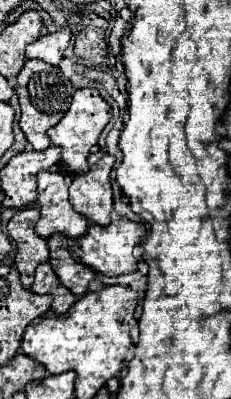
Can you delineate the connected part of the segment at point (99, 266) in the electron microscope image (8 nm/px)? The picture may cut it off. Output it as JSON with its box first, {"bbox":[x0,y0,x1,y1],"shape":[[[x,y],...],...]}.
{"bbox":[71,220,145,276],"shape":[[[113,220],[109,226],[99,226],[91,224],[87,232],[71,242],[71,256],[85,266],[89,266],[95,272],[101,272],[105,276],[119,276],[119,274],[129,274],[135,272],[137,260],[133,258],[133,248],[141,244],[141,238],[145,234],[145,226],[141,222],[131,222],[131,220]]]}

